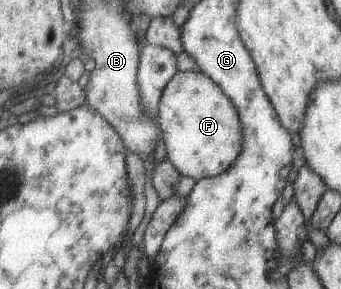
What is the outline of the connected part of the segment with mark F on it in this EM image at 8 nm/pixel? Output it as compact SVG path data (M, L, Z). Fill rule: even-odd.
M177 71L163 88L156 113L168 162L175 171L194 182L226 172L239 157L242 127L231 100L215 82L198 71Z

